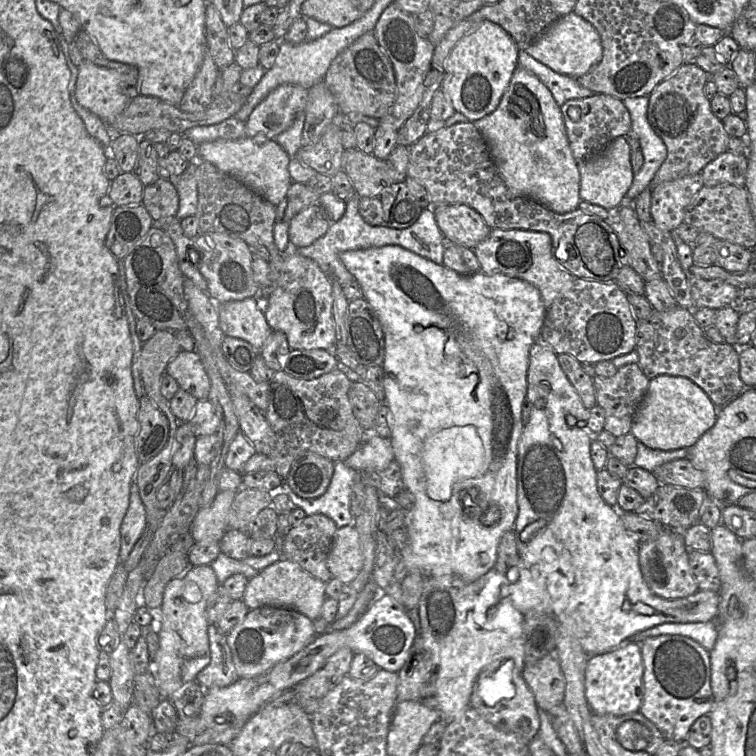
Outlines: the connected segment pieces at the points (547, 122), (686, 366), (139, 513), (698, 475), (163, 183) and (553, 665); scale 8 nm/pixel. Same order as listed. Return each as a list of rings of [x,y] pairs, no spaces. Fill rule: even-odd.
[[[517,66],[497,108],[472,122],[484,137],[508,190],[564,214],[579,207],[580,173],[572,155],[560,106],[530,71]]]
[[[676,305],[667,311],[652,311],[649,318],[637,320],[639,366],[649,379],[658,375],[682,376],[698,385],[717,409],[738,397],[747,386],[740,378],[739,350],[734,345],[710,341],[697,324],[694,312]]]
[[[133,482],[130,488],[130,501],[121,524],[121,548],[119,562],[124,563],[134,545],[147,527],[146,509],[140,497],[139,488]]]
[[[687,458],[677,459],[659,466],[654,476],[661,484],[688,489],[704,489],[705,477]]]
[[[159,178],[156,182],[144,187],[142,204],[156,221],[172,218],[177,215],[179,197],[172,181]]]
[[[556,649],[534,665],[525,665],[522,674],[539,709],[548,712],[564,702],[566,680]]]

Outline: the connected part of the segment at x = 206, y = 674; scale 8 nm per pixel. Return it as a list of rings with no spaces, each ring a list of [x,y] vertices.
[[[216,624],[208,625],[210,663],[196,676],[203,688],[227,687],[239,679],[232,653],[227,643],[227,634],[219,631]]]

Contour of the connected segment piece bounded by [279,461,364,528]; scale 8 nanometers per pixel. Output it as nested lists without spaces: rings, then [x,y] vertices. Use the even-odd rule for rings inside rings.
[[[344,461],[335,463],[334,474],[327,491],[320,497],[304,499],[298,496],[284,480],[279,492],[285,493],[295,507],[304,510],[307,516],[324,514],[331,518],[338,528],[354,525],[351,513],[351,491],[353,485],[364,479],[362,473],[348,467]]]

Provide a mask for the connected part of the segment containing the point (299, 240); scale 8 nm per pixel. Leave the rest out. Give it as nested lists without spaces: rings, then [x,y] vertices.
[[[319,204],[309,205],[289,222],[289,242],[296,247],[307,247],[323,236],[331,223]]]

